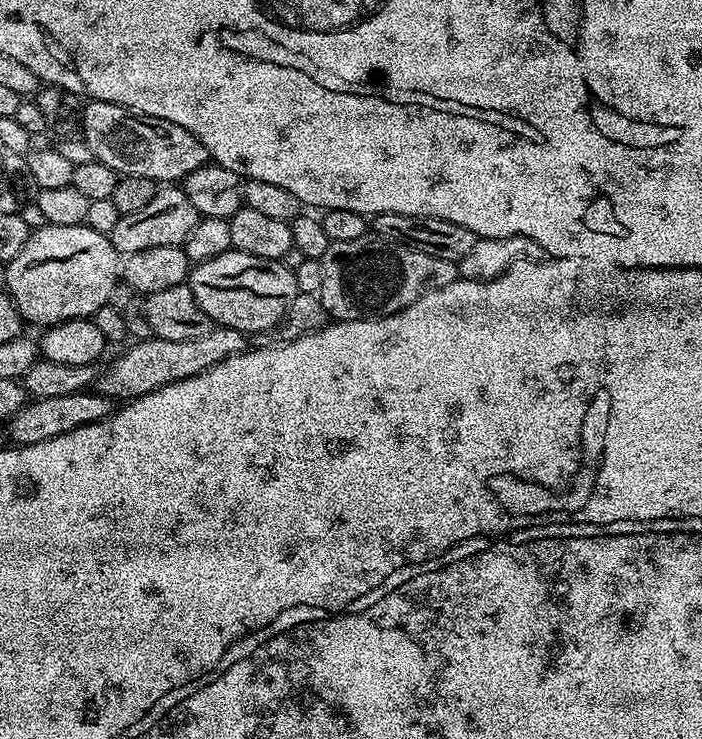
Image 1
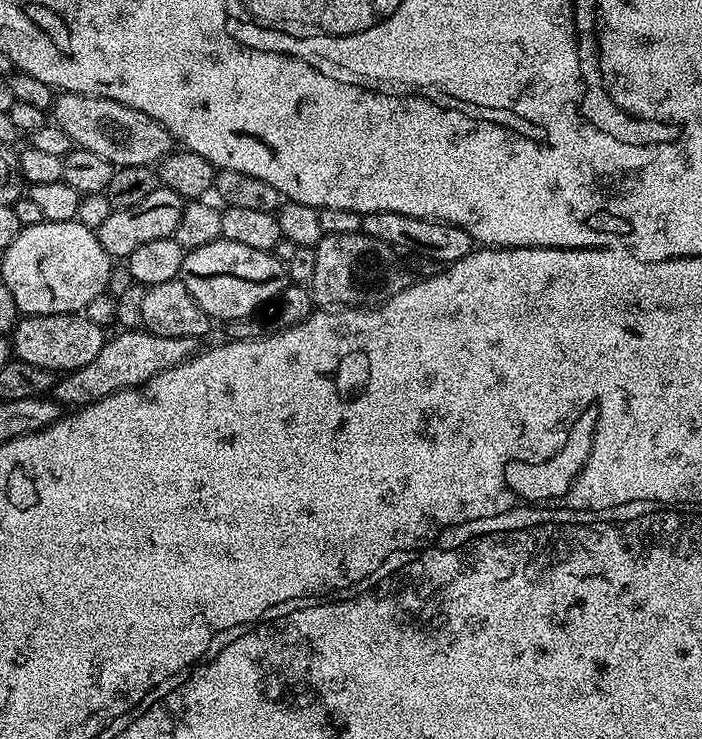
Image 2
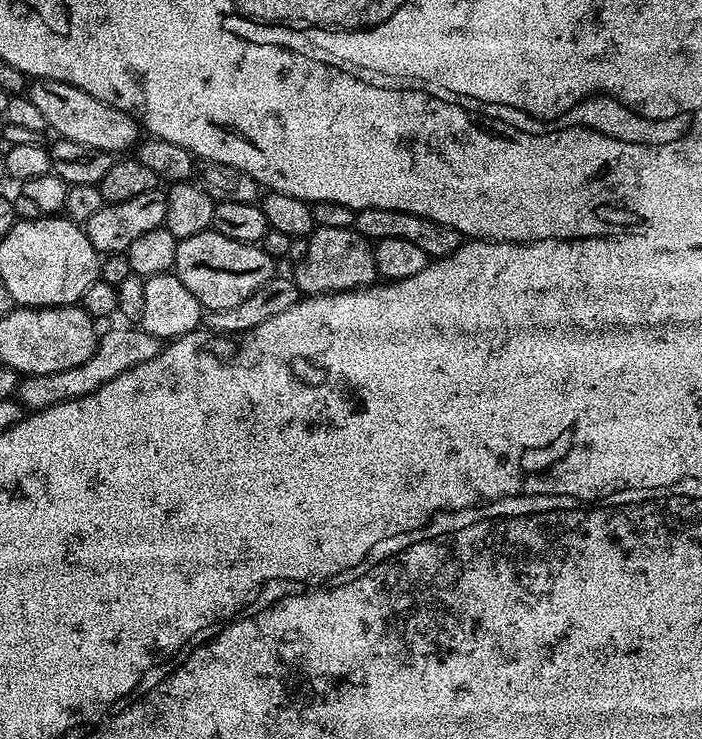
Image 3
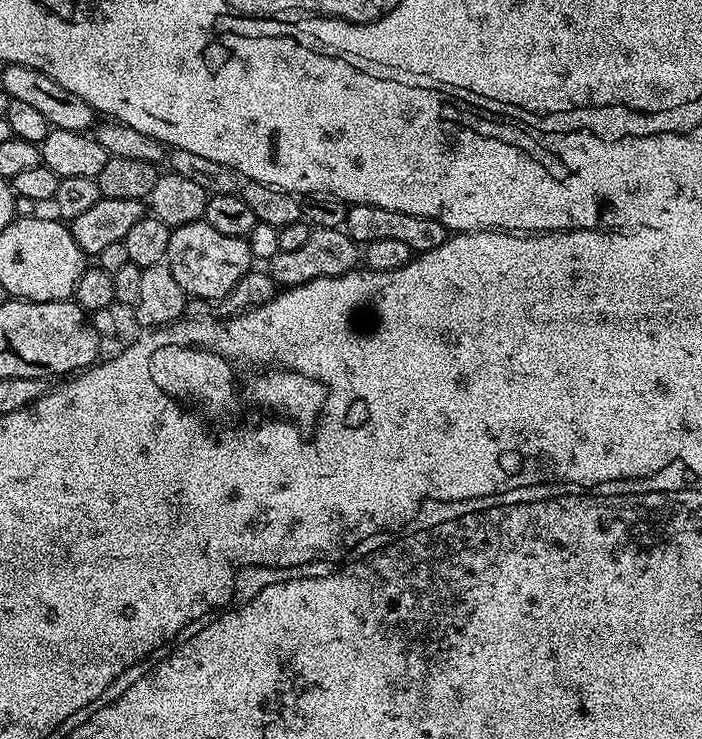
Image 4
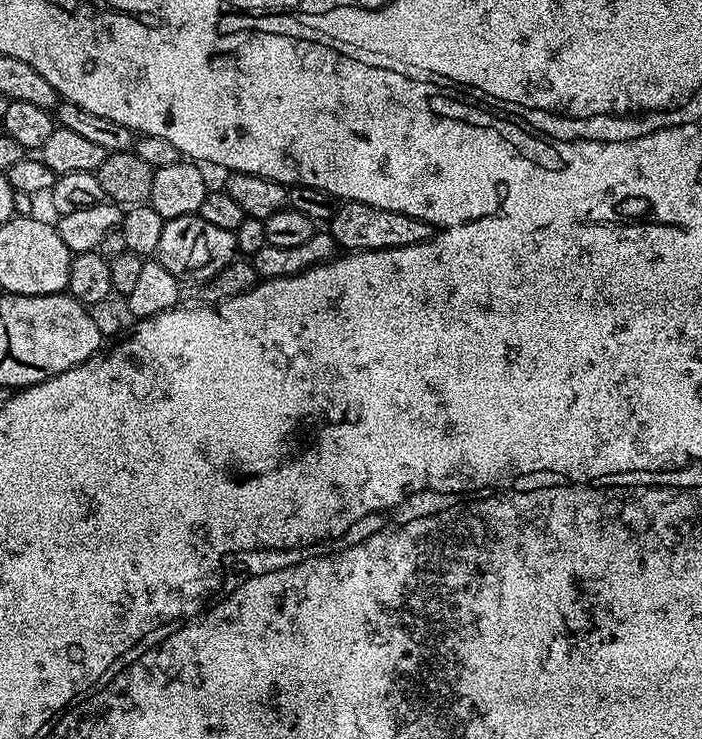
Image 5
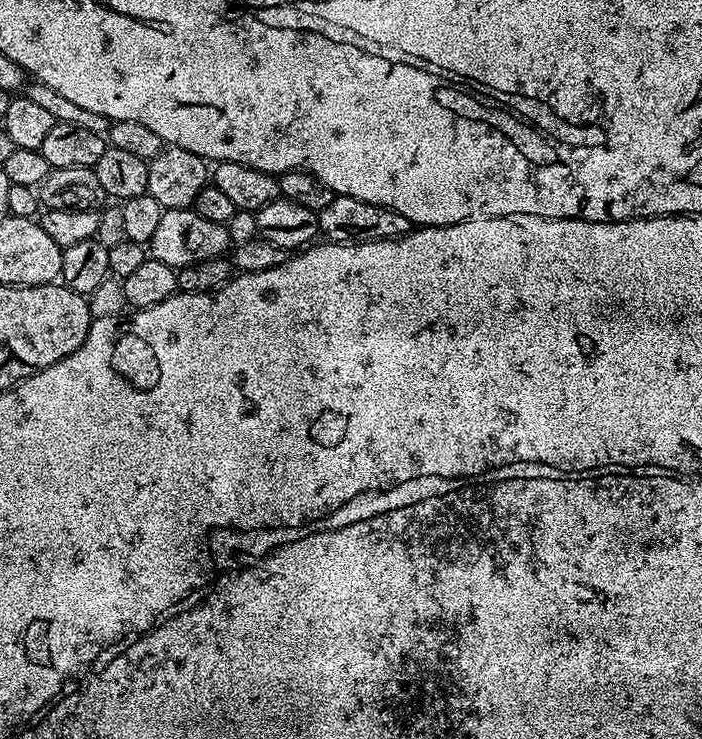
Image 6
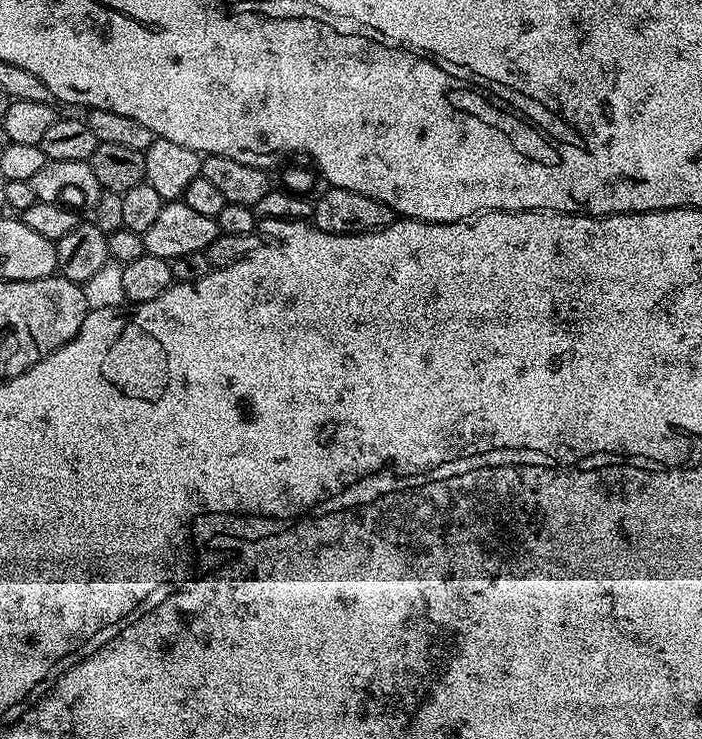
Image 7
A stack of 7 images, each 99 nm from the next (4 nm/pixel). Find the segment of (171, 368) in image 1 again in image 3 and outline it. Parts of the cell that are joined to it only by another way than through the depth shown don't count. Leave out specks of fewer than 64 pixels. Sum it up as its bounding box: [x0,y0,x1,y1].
[15,326,162,413]

